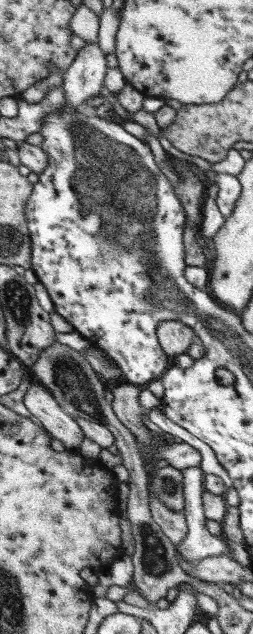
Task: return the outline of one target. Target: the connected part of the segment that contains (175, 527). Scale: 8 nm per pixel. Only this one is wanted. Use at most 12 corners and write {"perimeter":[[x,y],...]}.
{"perimeter":[[149,490],[153,520],[178,548],[188,533],[181,512],[161,505]]}

